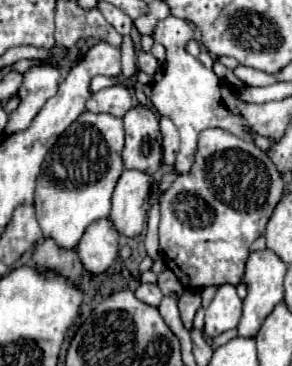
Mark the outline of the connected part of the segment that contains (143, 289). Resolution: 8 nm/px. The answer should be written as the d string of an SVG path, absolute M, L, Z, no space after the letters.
M140 284L134 294L136 294L136 298L140 298L142 302L146 302L150 306L158 306L160 300L164 298L162 292L160 292L160 288L156 284Z

